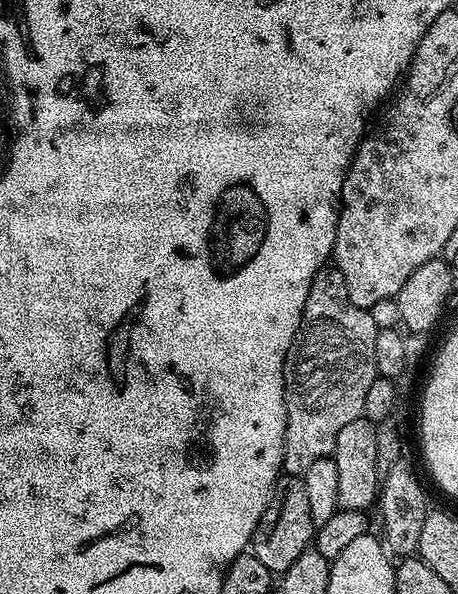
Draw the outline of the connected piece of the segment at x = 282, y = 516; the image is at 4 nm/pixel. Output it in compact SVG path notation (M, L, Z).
M281 476L277 478L266 512L262 512L262 520L258 520L258 528L252 534L250 553L258 560L262 560L262 564L266 564L266 568L272 571L273 575L283 576L290 568L290 564L294 564L294 560L298 560L298 556L302 556L302 552L309 549L313 542L314 527L310 520L310 500L306 496L303 477Z

